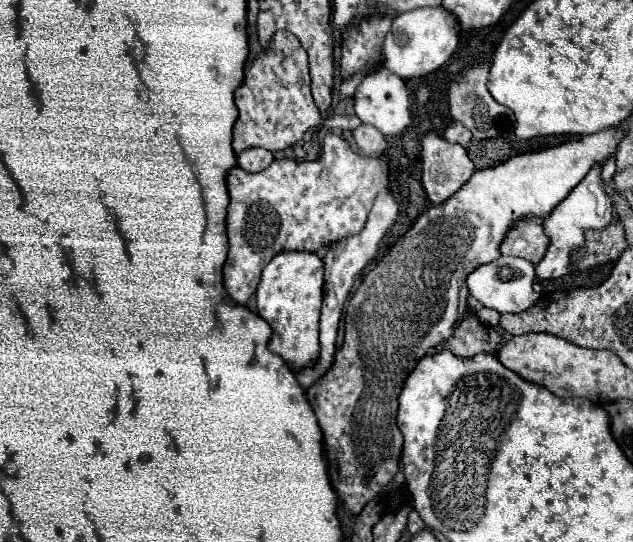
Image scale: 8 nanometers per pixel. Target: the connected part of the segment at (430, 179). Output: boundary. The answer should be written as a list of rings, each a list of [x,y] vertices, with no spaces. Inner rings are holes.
[[[433,131],[423,137],[421,147],[423,147],[421,149],[421,183],[429,201],[433,205],[439,205],[447,201],[451,195],[455,195],[469,181],[469,177],[475,171],[475,165],[471,163],[471,159],[467,157],[467,151],[461,145],[447,143],[443,137],[439,137]]]

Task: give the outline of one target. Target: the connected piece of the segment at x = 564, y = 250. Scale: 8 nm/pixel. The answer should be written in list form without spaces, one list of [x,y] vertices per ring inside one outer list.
[[[593,165],[593,169],[585,175],[585,179],[551,211],[549,217],[543,219],[545,235],[549,237],[549,249],[541,263],[535,265],[537,279],[557,279],[571,271],[571,261],[575,249],[585,247],[585,233],[589,229],[605,229],[613,221],[613,203],[605,191],[605,183],[601,179],[601,165]]]

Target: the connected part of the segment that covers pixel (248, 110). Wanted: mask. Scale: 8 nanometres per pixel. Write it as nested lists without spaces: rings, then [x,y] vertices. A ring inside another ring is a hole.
[[[289,31],[275,33],[271,49],[261,53],[259,59],[247,67],[245,85],[241,85],[235,95],[239,119],[233,127],[233,149],[237,155],[251,147],[263,147],[271,153],[283,151],[289,145],[299,143],[305,131],[319,127],[321,123],[321,113],[311,95],[309,57],[297,37]]]

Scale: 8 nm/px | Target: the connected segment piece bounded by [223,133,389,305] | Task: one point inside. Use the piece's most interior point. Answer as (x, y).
(312, 204)

